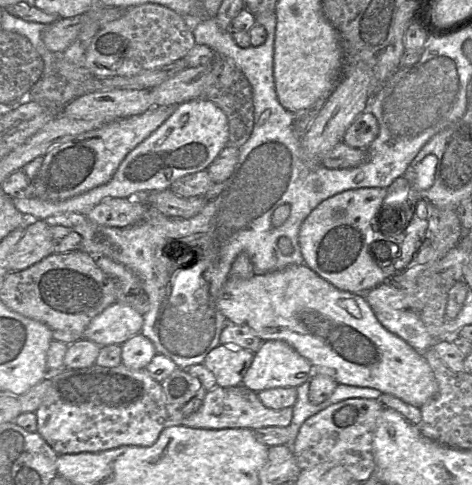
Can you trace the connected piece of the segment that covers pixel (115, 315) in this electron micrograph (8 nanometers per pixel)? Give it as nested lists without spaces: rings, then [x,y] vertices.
[[[116,302],[92,319],[83,333],[83,339],[101,346],[121,345],[140,333],[142,325],[143,315],[129,304]]]

